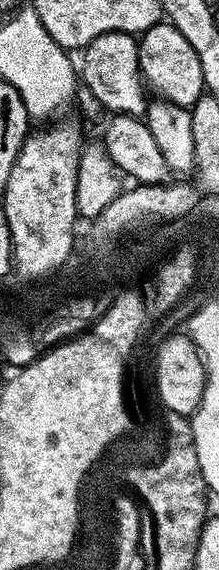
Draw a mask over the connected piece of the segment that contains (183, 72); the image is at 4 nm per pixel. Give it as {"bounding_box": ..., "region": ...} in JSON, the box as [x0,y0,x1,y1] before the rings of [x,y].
{"bounding_box":[138,22,203,108],"region":[[[159,22],[138,38],[138,68],[145,85],[151,91],[154,89],[158,93],[155,95],[163,102],[189,108],[196,104],[198,98],[203,97],[200,57],[170,23]]]}

